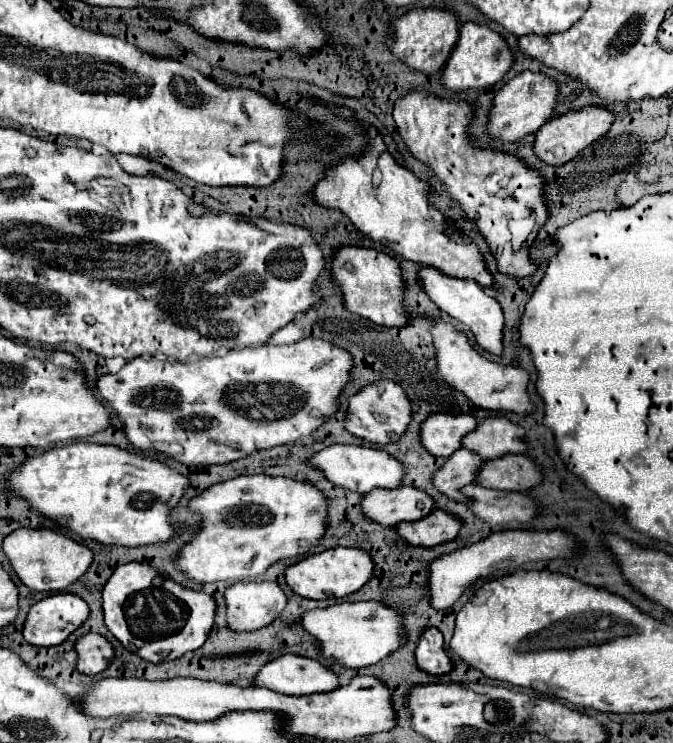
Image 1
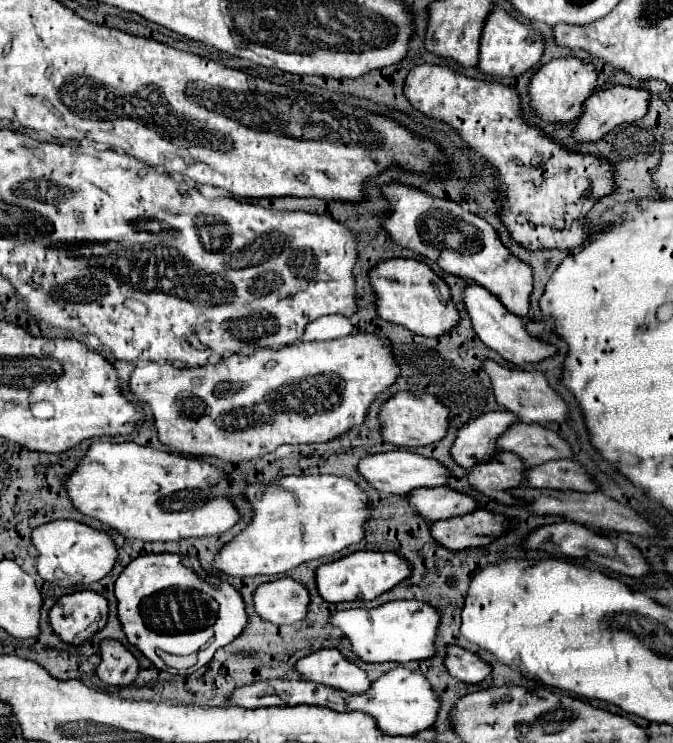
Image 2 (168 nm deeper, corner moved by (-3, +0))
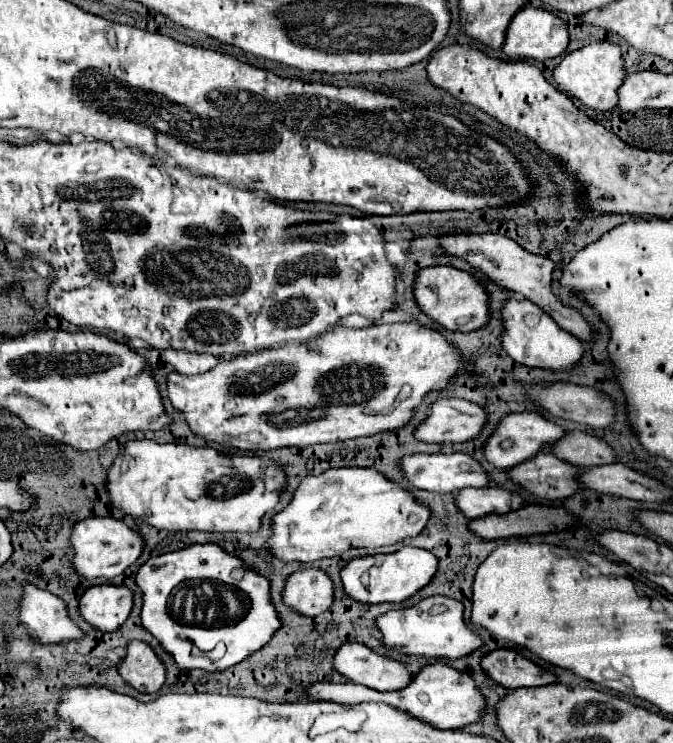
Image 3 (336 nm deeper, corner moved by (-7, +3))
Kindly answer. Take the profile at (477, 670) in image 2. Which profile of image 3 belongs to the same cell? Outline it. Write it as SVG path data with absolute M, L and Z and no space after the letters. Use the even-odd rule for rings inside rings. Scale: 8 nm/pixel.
M495 649L481 659L481 669L489 679L505 689L537 687L555 683L555 675L543 671L513 649Z

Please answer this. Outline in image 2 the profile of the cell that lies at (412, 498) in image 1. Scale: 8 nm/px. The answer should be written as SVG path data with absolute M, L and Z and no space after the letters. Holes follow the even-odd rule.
M449 486L443 488L427 488L427 490L417 490L411 494L409 504L423 514L423 518L437 522L437 520L447 520L453 516L465 516L475 512L481 502L475 496L457 492Z

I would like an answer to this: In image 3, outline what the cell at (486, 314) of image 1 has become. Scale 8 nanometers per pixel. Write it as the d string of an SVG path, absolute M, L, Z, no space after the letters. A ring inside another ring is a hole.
M515 297L505 299L501 307L501 325L503 325L501 347L503 351L507 351L507 355L511 355L511 359L515 359L521 365L559 371L575 365L583 355L581 341L563 331L559 325L555 325L551 317L547 317L537 305L533 305L527 299L515 299Z

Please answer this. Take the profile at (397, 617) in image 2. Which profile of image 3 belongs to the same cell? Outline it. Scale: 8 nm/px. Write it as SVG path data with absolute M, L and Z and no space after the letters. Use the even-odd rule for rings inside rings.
M427 597L413 607L387 611L375 619L375 627L383 635L381 643L385 649L401 651L405 655L457 659L483 645L483 641L463 623L463 603L451 597Z

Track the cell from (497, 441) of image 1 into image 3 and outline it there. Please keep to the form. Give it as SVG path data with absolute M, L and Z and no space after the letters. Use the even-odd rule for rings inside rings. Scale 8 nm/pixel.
M571 431L565 433L555 447L547 447L557 459L563 459L571 465L579 467L591 467L591 465L605 465L615 463L617 457L613 449L603 441L583 431Z

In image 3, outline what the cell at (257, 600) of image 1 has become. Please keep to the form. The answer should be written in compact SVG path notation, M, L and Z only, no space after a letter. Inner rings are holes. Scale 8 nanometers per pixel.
M321 569L295 571L285 579L283 603L303 617L315 617L333 603L333 583Z

